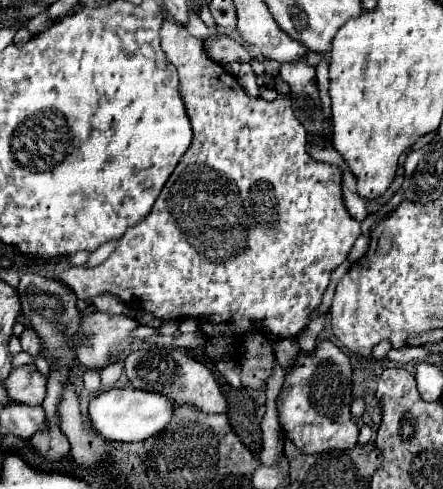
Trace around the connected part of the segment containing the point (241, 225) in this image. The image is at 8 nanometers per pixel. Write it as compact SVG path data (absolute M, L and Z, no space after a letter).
M167 18L161 26L161 48L167 56L167 60L171 64L175 64L177 72L179 72L179 94L183 98L187 116L191 120L191 128L193 128L193 142L189 146L189 150L185 152L185 156L179 160L177 168L173 170L173 174L169 176L167 184L163 186L159 198L155 200L149 216L135 224L133 228L129 228L123 238L119 240L117 248L111 252L111 256L95 266L95 268L85 268L85 266L69 266L65 262L65 258L53 258L47 262L47 268L53 270L69 288L75 290L79 300L85 298L93 298L99 294L113 294L117 298L121 298L127 306L131 308L141 308L161 320L183 320L183 318L193 318L199 322L199 330L209 336L209 338L233 338L233 342L227 348L235 348L235 354L225 354L219 362L215 362L215 370L225 378L225 382L229 386L233 386L235 390L241 390L241 364L237 360L239 356L239 346L241 346L241 338L249 332L261 332L271 336L273 340L283 340L283 338L297 338L307 326L309 326L309 316L321 306L323 294L327 290L327 284L331 280L331 272L347 258L351 246L355 244L355 240L361 236L361 222L353 220L349 216L349 212L343 206L343 198L341 198L341 170L337 166L331 164L321 164L315 162L309 154L307 154L307 134L305 128L299 124L299 120L295 120L295 114L291 110L291 100L289 96L277 96L277 100L267 102L263 98L251 98L245 94L245 90L241 88L241 84L237 82L235 76L231 76L229 72L225 72L225 68L217 62L213 62L203 48L203 40L191 36L187 32L185 26L177 24L175 20Z

